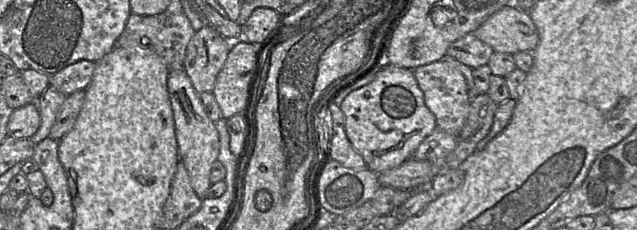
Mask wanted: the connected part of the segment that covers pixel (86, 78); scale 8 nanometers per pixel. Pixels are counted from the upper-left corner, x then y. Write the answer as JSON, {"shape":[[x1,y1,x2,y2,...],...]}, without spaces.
{"shape":[[79,60,50,76,50,85,66,97,85,90,91,82,95,67,94,61]]}

